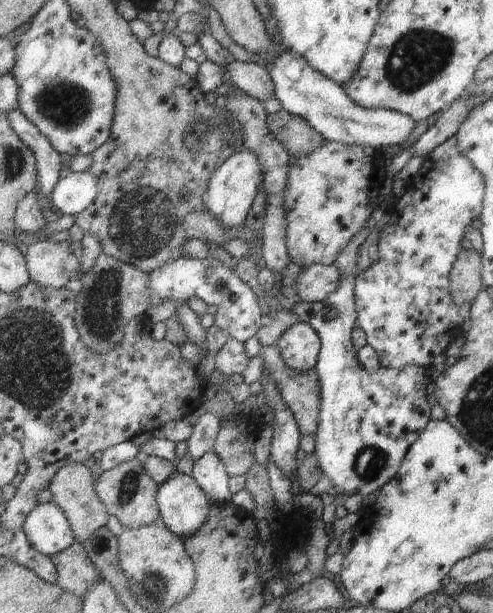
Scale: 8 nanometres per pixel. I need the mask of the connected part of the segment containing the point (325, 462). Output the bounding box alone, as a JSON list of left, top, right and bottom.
[291,216,433,496]

